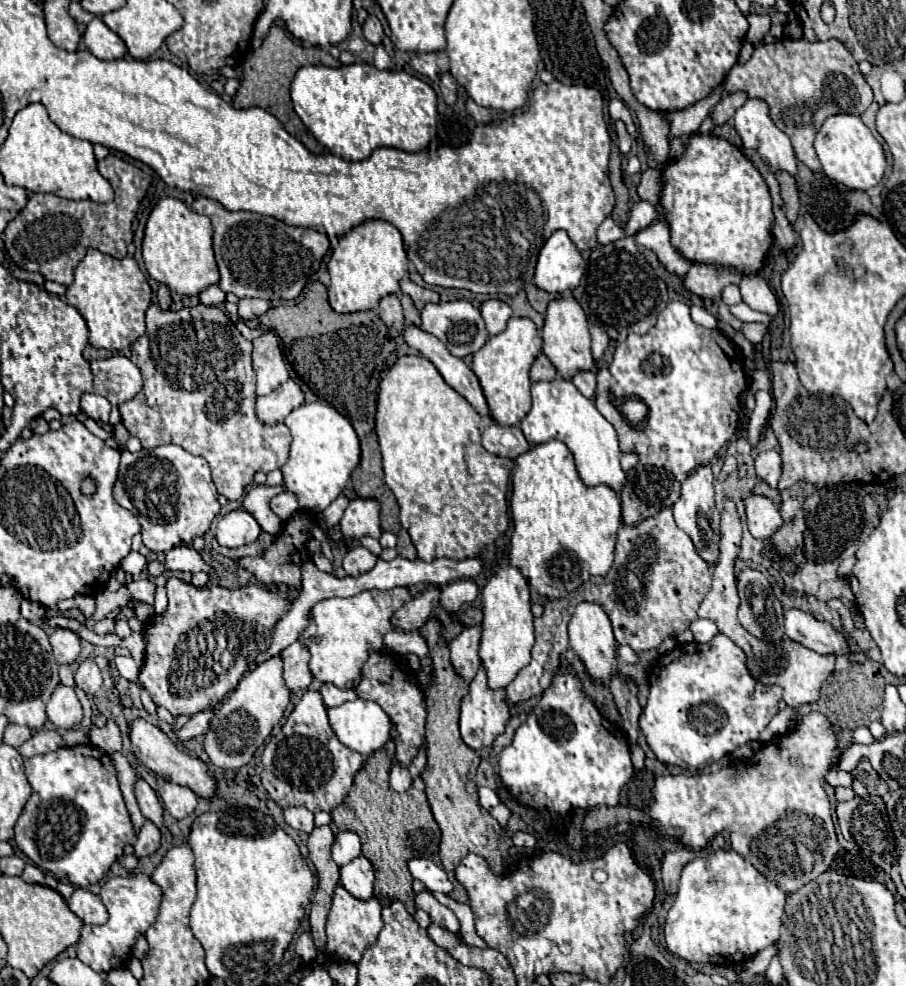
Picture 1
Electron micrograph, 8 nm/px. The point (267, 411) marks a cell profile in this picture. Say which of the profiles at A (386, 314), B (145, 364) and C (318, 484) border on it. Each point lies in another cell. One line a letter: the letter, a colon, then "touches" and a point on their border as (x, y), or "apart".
A: apart
B: touches (260, 420)
C: touches (292, 410)

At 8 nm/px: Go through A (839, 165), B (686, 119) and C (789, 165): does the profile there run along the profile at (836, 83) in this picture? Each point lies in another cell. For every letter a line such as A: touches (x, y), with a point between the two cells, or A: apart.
A: touches (821, 127)
B: touches (724, 88)
C: touches (777, 125)

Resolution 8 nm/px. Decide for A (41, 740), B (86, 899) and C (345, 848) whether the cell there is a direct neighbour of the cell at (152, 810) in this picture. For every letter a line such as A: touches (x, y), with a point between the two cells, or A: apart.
A: apart
B: apart
C: apart

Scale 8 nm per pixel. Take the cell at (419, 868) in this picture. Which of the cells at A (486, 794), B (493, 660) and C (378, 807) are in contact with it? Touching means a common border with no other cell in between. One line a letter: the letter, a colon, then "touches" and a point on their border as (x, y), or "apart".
A: apart
B: apart
C: touches (410, 860)

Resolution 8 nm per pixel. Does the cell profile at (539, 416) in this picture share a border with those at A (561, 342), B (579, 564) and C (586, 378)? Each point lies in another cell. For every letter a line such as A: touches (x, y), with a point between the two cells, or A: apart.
A: touches (564, 378)
B: touches (575, 465)
C: touches (581, 392)

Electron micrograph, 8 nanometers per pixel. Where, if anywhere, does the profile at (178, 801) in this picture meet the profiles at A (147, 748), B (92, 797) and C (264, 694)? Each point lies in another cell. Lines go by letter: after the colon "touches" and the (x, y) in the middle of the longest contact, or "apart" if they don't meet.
A: touches (183, 786)
B: apart
C: apart

